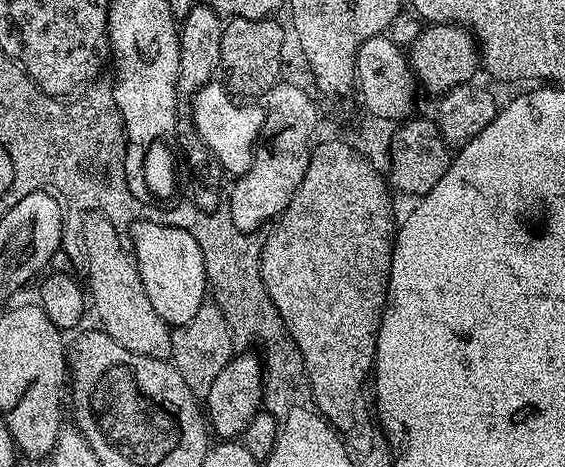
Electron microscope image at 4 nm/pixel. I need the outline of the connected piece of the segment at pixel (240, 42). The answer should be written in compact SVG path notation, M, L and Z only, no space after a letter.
M237 17L227 19L221 37L222 74L227 74L225 83L236 96L266 96L267 92L280 82L279 70L283 67L283 27L278 18L246 19Z

